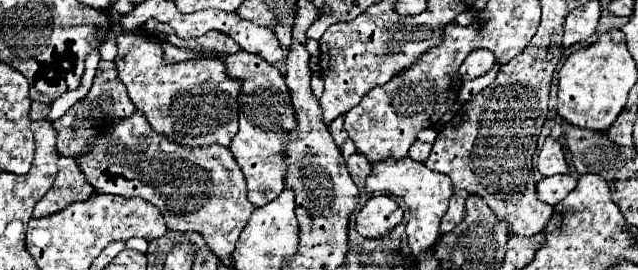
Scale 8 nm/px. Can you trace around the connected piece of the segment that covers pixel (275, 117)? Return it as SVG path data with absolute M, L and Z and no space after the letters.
M240 50L236 54L220 56L220 58L228 64L228 72L234 78L240 78L244 82L242 92L240 92L240 112L238 112L240 132L234 136L229 149L244 174L246 184L248 184L248 200L252 200L254 206L264 206L266 202L274 200L280 194L280 190L284 188L284 176L288 170L288 156L284 152L288 146L288 134L292 132L292 128L296 128L296 114L294 114L290 90L284 82L284 76L278 72L278 68L264 62L256 54L248 54L248 52Z

